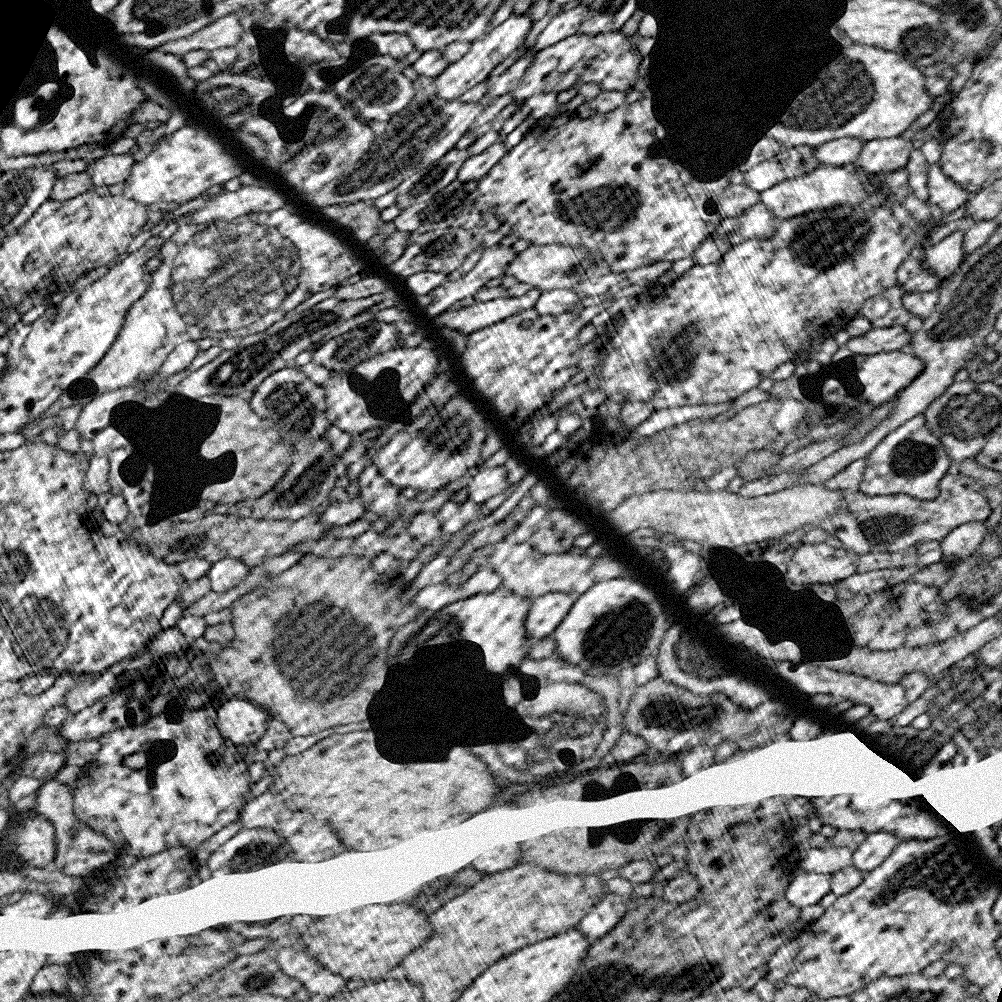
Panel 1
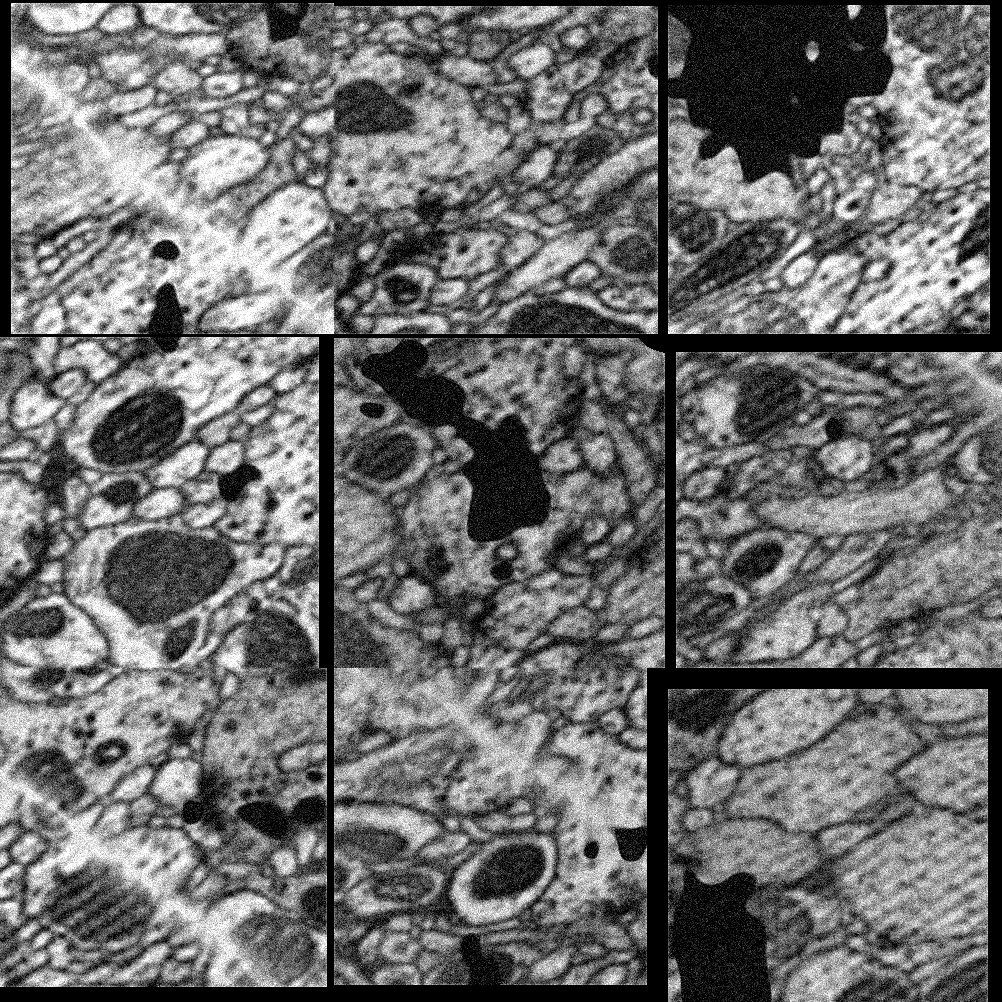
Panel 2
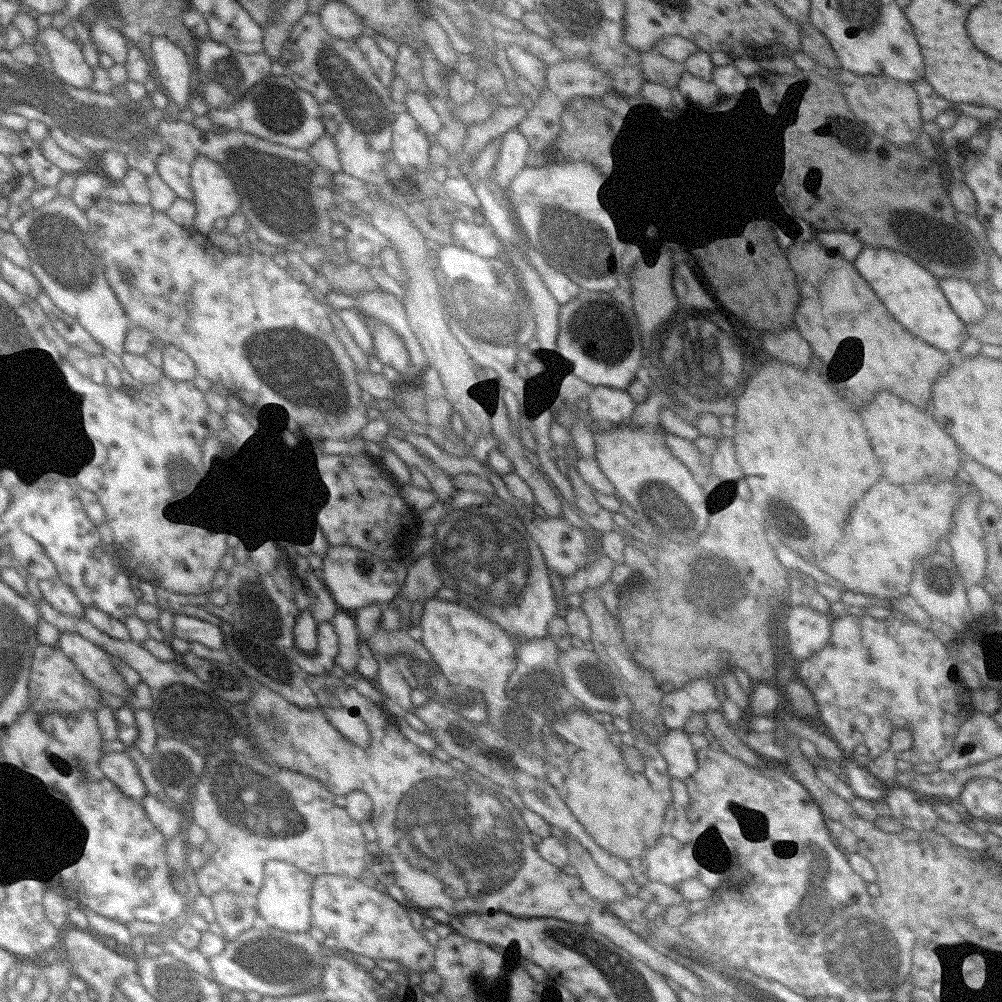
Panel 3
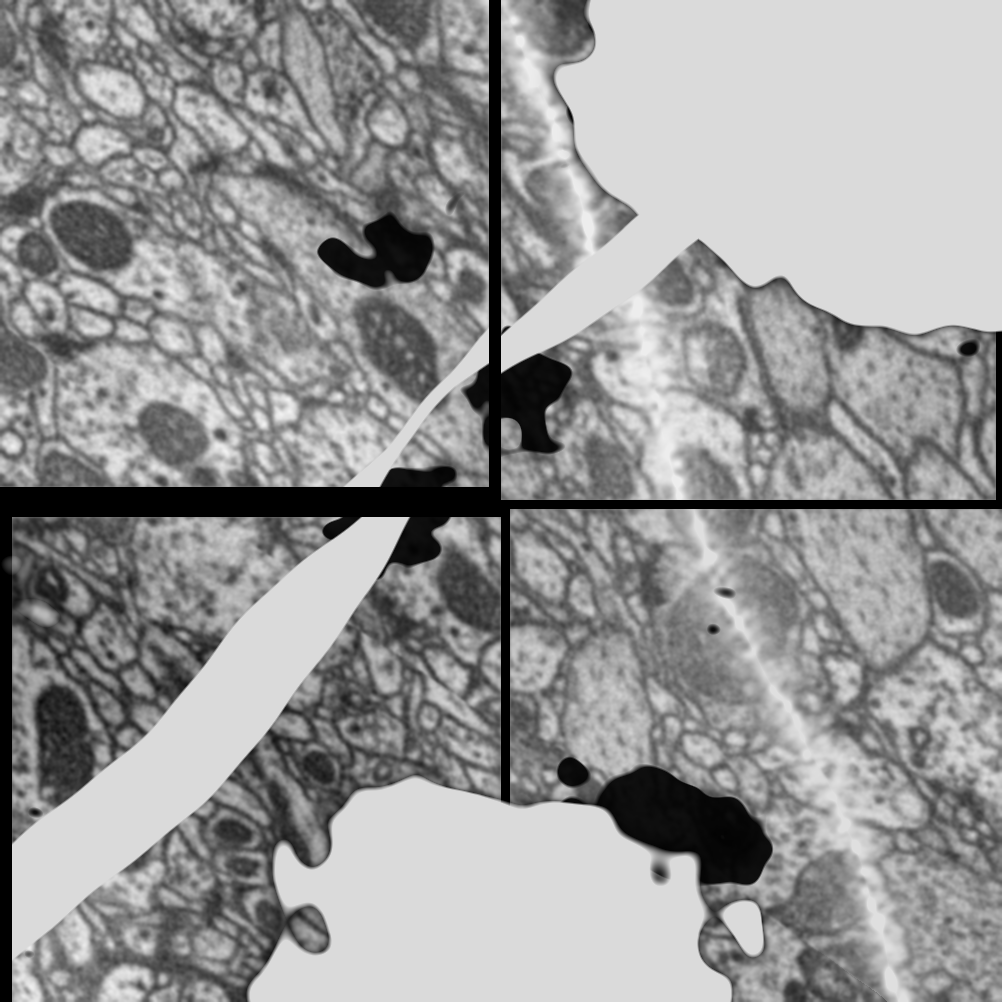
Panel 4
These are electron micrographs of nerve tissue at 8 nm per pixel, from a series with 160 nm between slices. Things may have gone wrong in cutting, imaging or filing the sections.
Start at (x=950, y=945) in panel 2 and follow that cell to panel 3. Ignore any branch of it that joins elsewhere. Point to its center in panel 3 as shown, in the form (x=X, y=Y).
(x=725, y=464)

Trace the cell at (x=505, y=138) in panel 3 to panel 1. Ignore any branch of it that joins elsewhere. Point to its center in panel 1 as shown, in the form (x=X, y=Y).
(x=887, y=701)

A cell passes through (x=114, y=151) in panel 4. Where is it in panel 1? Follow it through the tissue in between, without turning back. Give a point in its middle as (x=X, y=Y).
(x=943, y=258)

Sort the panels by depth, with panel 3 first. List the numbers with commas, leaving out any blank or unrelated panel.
3, 1, 2, 4

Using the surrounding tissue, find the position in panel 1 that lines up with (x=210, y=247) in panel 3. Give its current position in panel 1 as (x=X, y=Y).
(x=819, y=331)

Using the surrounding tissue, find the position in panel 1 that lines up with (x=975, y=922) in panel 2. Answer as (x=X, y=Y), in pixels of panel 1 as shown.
(x=327, y=744)

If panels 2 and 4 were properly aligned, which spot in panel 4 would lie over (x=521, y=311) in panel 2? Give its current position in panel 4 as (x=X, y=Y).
(x=68, y=692)

